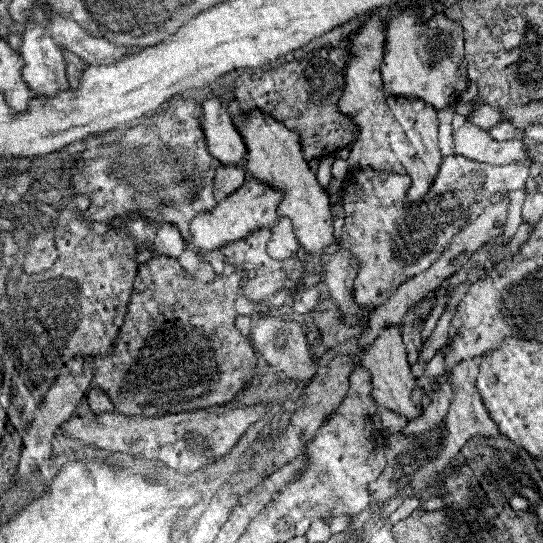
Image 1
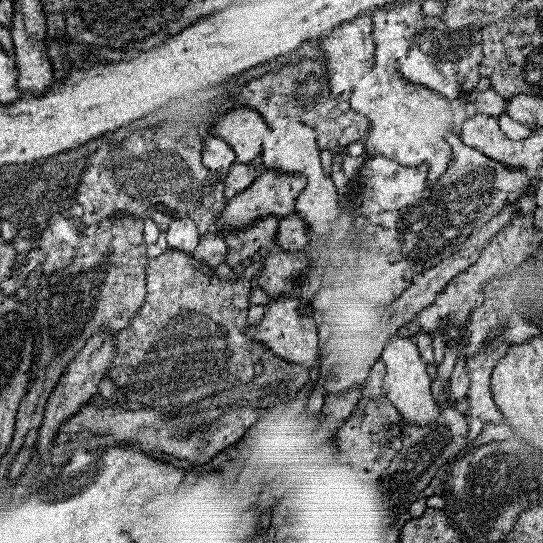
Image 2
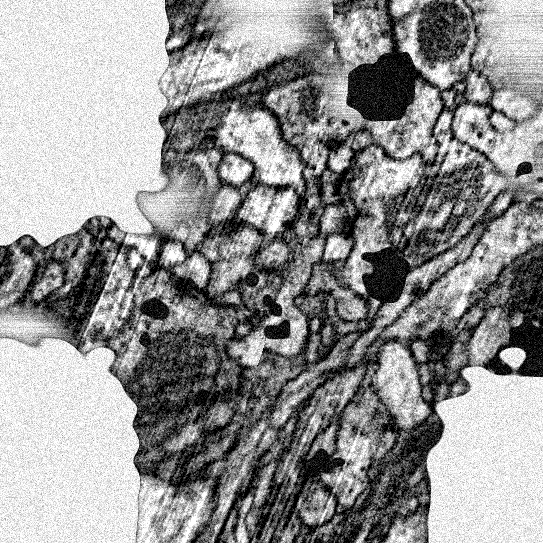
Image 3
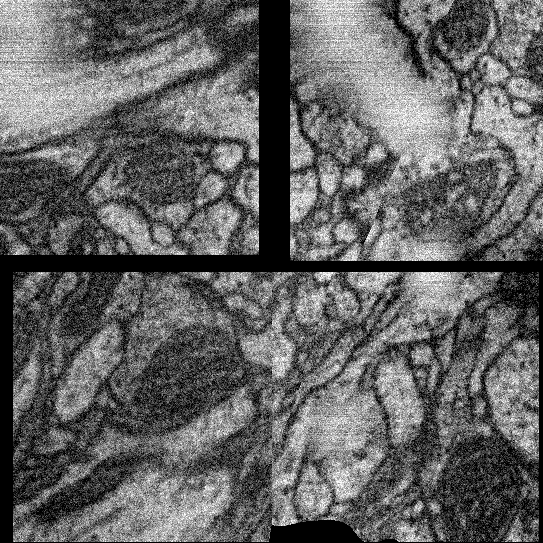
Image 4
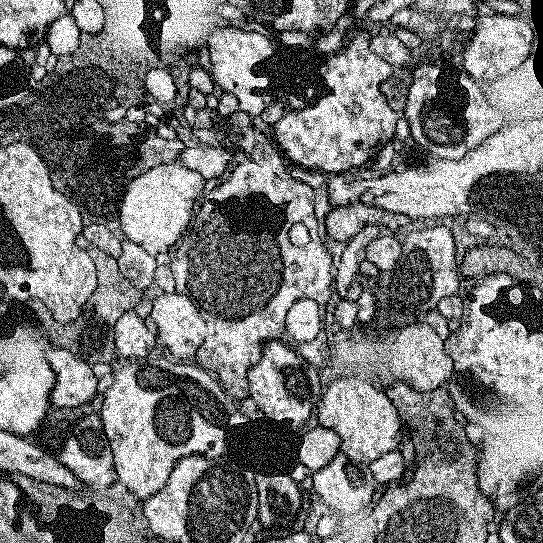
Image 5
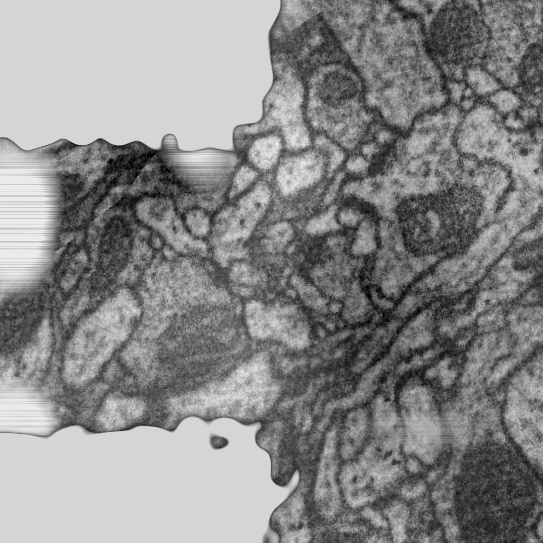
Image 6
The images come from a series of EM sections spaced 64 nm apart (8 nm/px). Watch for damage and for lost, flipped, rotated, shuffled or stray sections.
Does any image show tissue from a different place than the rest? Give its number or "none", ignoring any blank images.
5

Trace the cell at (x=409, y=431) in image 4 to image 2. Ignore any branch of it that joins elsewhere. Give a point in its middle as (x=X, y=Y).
(x=407, y=384)

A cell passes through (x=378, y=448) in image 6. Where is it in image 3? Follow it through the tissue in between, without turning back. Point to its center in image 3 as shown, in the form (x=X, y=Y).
(x=365, y=433)

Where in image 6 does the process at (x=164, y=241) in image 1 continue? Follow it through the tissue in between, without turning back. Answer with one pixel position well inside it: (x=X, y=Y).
(x=198, y=223)

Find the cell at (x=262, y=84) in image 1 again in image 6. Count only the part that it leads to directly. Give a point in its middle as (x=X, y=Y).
(x=335, y=106)

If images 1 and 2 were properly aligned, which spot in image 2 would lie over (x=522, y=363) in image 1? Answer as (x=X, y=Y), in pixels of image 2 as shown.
(x=534, y=356)

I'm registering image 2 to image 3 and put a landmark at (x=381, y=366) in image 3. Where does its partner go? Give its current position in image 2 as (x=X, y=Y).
(x=390, y=372)

